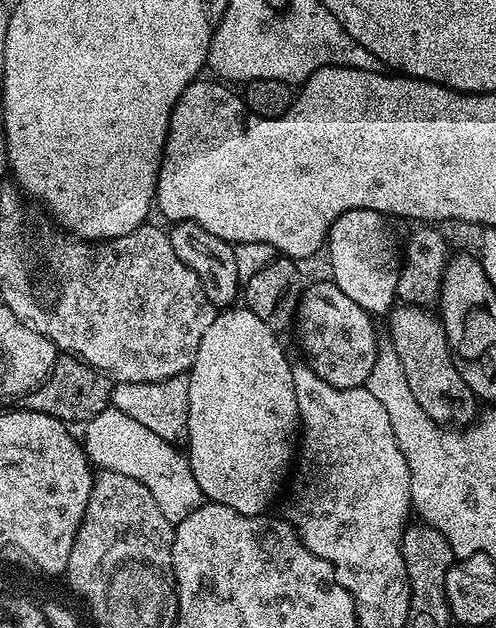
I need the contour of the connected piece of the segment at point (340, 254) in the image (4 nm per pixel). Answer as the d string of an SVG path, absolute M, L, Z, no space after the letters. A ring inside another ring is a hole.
M349 210L333 222L327 235L325 253L331 263L330 279L342 292L353 298L361 310L370 312L372 317L386 317L396 303L397 282L401 267L401 240L395 237L390 228L388 217L381 212L365 210Z

